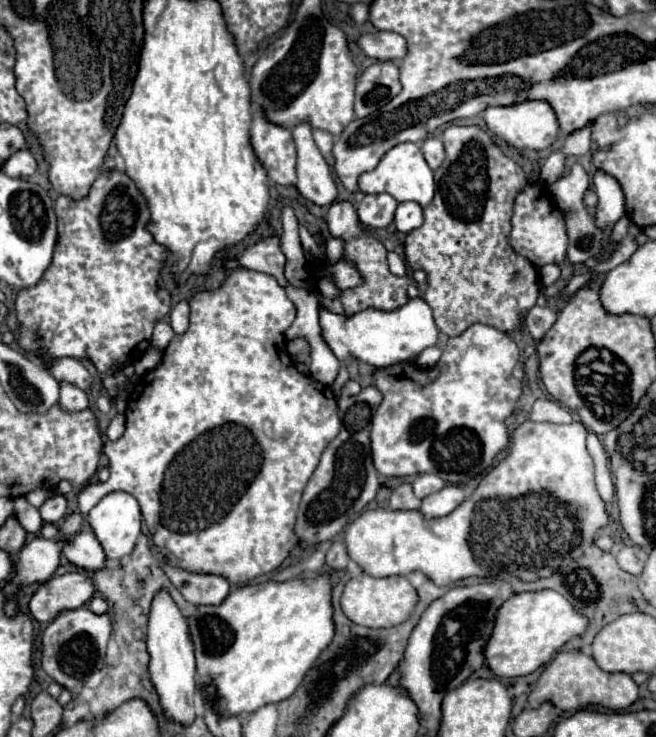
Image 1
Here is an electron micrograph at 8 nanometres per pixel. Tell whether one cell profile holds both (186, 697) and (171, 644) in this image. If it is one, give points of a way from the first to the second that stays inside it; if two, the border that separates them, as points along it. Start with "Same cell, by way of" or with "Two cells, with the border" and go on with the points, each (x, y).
Same cell, by way of (176, 672)

